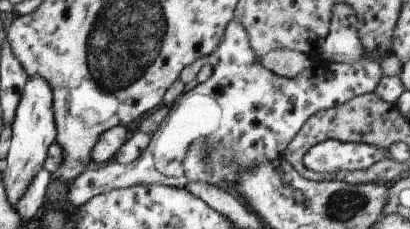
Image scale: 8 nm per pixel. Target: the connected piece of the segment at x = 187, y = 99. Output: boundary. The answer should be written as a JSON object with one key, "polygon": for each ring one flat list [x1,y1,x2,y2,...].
{"polygon":[[232,18,225,26,219,45,206,57,206,63,212,69,209,78,197,83,185,94,181,93,169,105,165,119,161,122,159,129,153,132,141,155,133,160,133,163,125,165,110,160,87,168,72,182,68,182,64,193,65,204,79,207,100,193,147,184,184,189,189,182,198,181,232,192,237,169,246,169,262,161,277,159,309,116,315,112,347,103,357,96,374,92,382,78,379,62,365,59,352,64,329,62,328,66,323,66,323,68,306,67,296,76,281,77,260,66,254,58,247,30]]}

